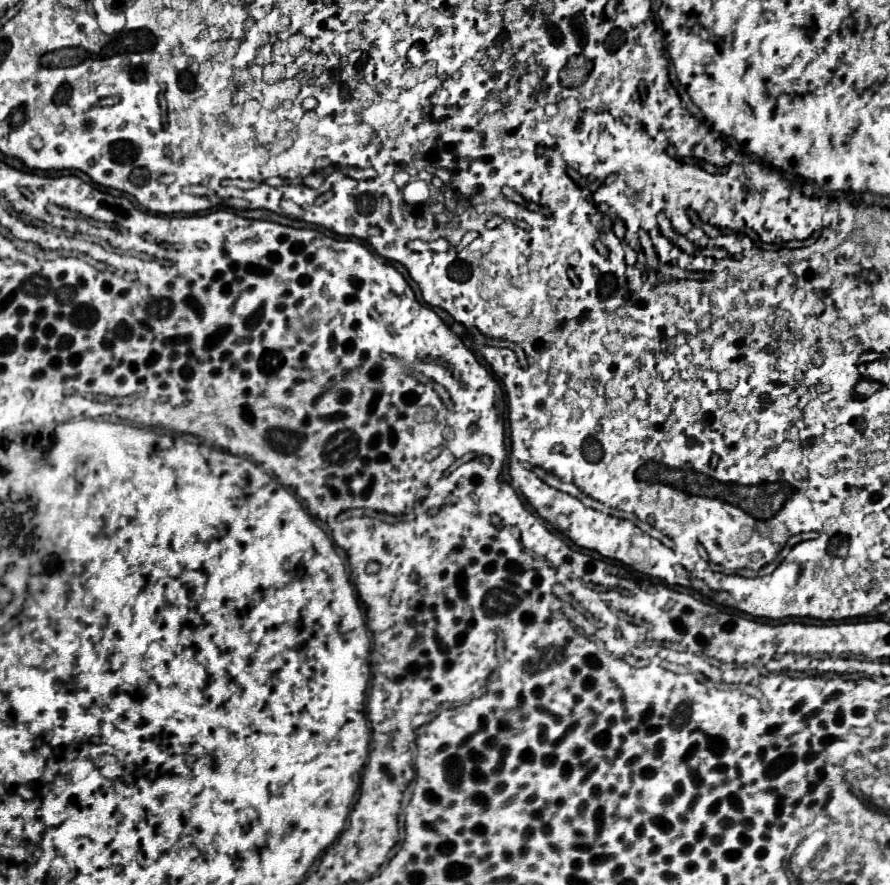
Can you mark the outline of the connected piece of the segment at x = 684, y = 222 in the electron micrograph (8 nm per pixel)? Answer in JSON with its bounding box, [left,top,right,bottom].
[670,213,693,235]

